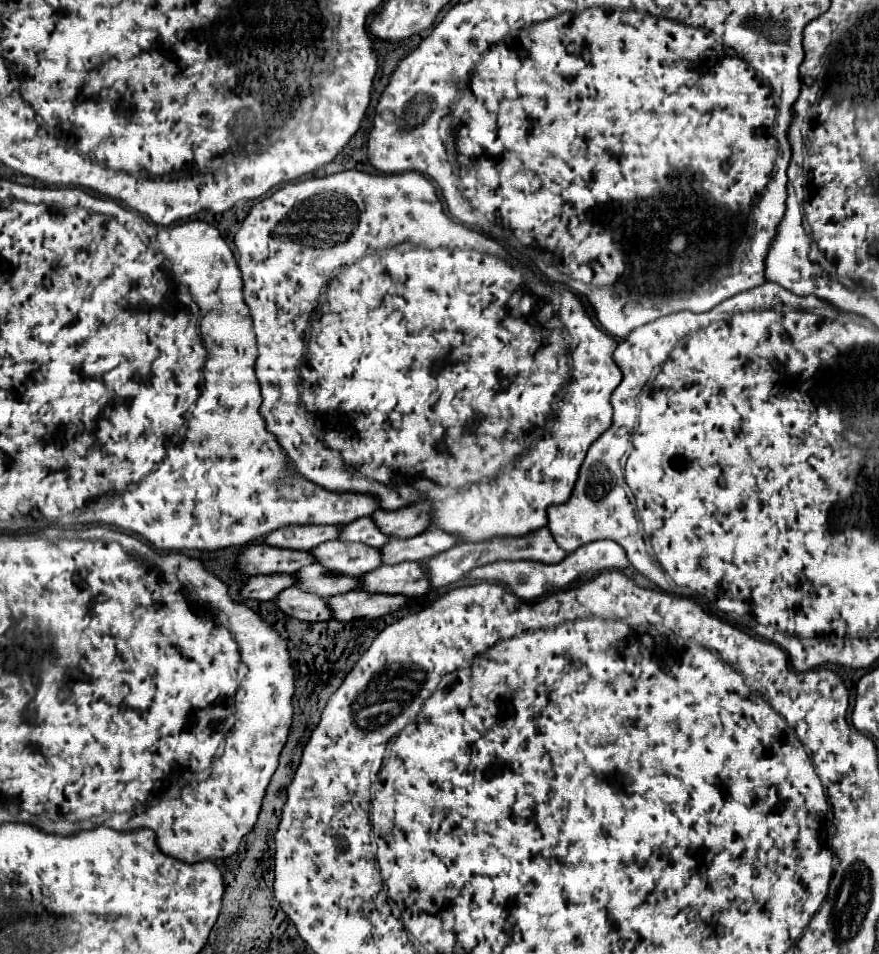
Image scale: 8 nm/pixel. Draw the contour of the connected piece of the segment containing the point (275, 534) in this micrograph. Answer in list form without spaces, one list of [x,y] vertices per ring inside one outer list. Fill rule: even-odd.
[[[287,525],[265,535],[265,543],[271,547],[309,551],[323,541],[337,539],[337,535],[339,527],[335,525]]]

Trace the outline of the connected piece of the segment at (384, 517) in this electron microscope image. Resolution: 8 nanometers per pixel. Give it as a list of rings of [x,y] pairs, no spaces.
[[[419,501],[415,505],[409,505],[407,509],[399,511],[383,511],[377,509],[371,519],[375,519],[375,525],[383,529],[389,537],[409,539],[419,533],[423,533],[431,525],[431,501]]]

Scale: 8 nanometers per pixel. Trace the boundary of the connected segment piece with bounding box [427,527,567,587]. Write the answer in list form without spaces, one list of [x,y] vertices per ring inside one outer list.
[[[539,529],[535,533],[529,533],[527,537],[511,537],[511,539],[495,539],[495,541],[479,541],[479,543],[457,543],[455,547],[437,553],[427,561],[427,575],[433,587],[445,587],[461,577],[465,577],[471,569],[493,563],[493,561],[519,561],[519,559],[529,559],[529,561],[539,561],[539,563],[559,563],[567,553],[555,543],[551,537],[551,531]]]

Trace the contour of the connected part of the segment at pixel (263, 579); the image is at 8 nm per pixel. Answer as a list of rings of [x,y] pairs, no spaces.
[[[257,575],[243,583],[239,595],[253,601],[271,601],[279,595],[279,591],[291,585],[297,585],[293,575]]]

